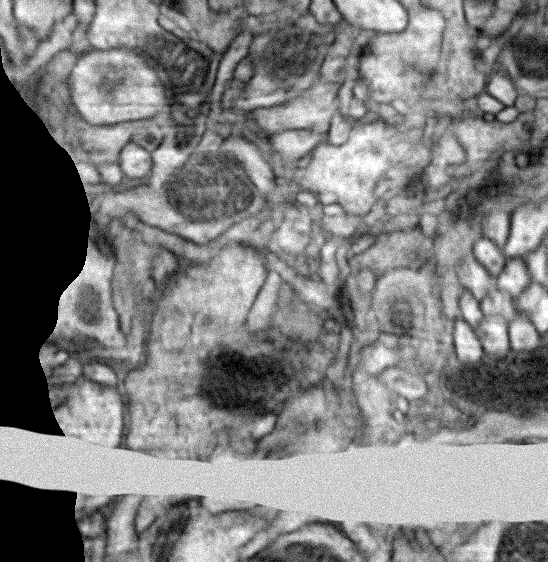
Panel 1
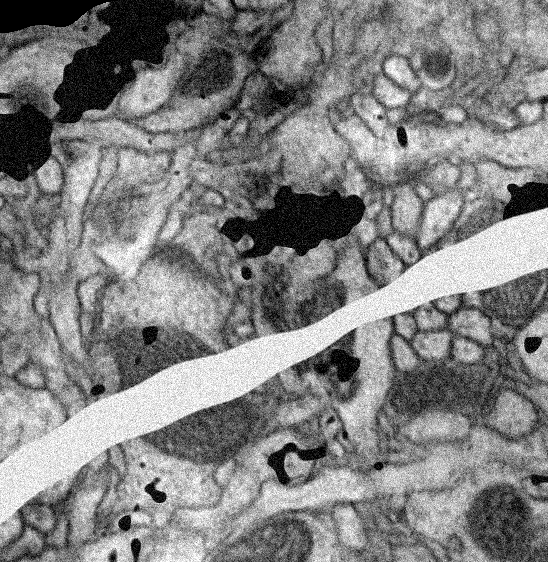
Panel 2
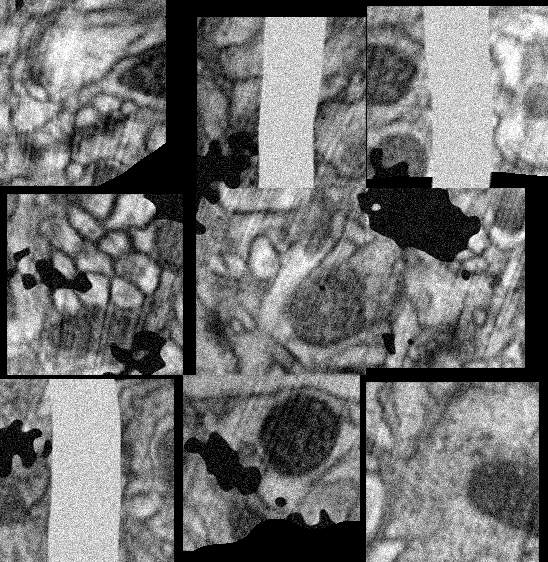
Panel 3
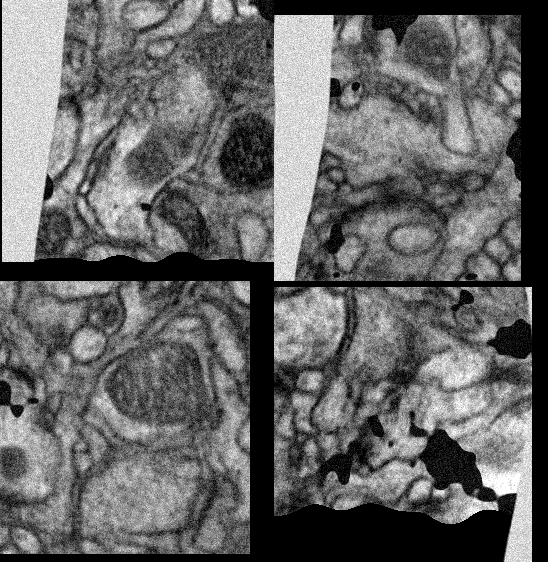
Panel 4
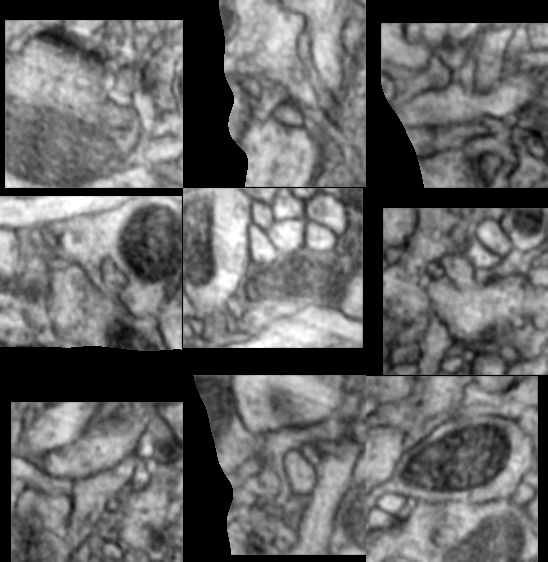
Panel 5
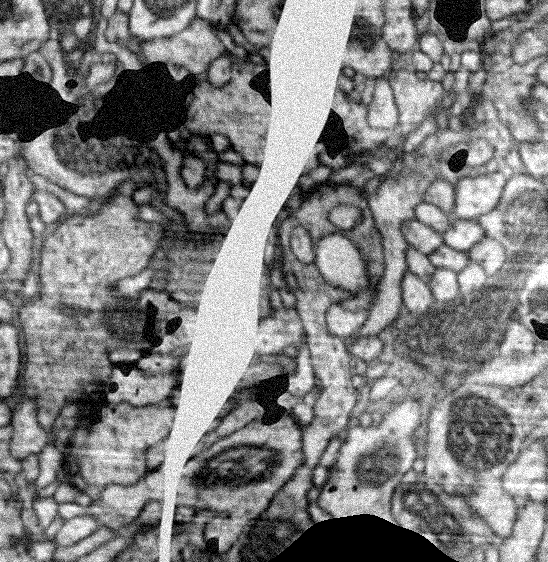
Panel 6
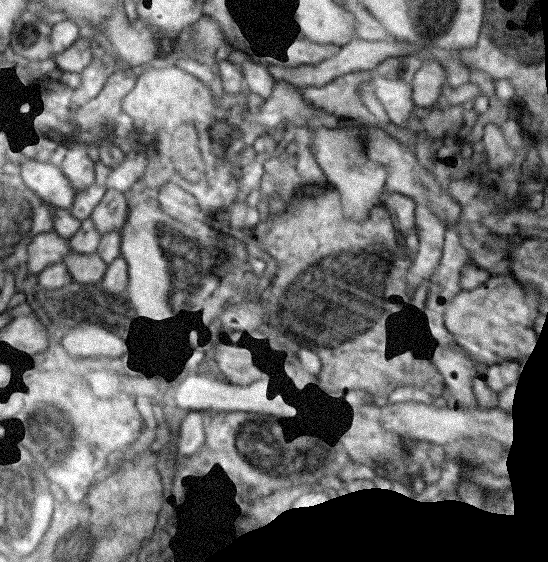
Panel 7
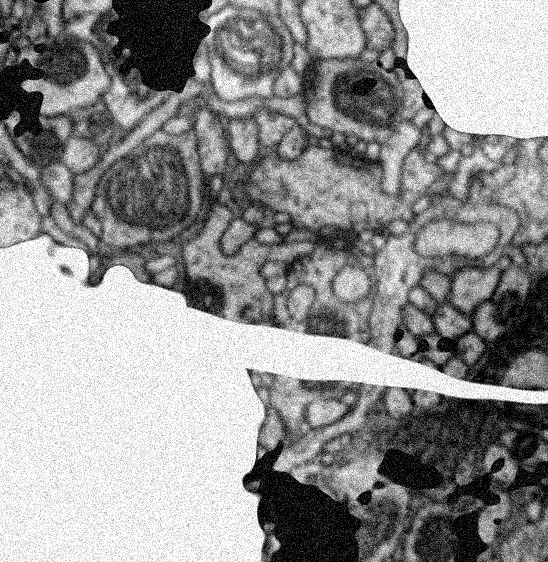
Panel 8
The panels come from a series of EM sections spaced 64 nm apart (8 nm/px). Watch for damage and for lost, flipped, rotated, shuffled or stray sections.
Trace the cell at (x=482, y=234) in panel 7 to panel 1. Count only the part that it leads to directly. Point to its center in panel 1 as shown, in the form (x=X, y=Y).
(x=70, y=373)

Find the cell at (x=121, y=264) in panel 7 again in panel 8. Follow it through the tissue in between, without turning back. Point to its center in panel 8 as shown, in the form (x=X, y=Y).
(x=400, y=404)

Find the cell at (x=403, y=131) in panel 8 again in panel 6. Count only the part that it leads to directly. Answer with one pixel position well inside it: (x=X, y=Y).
(x=383, y=109)

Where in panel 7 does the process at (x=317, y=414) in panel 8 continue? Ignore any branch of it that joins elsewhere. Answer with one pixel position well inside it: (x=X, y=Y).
(x=245, y=317)

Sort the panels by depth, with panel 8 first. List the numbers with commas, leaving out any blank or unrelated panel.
8, 4, 6, 1, 3, 5, 2, 7

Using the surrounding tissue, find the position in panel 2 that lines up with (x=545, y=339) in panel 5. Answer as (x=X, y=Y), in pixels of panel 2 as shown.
(x=459, y=174)

